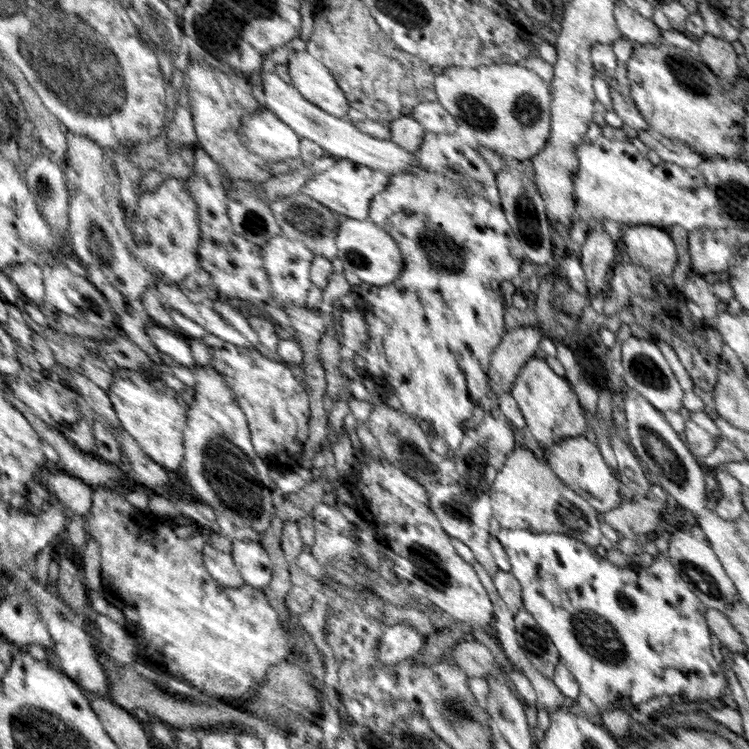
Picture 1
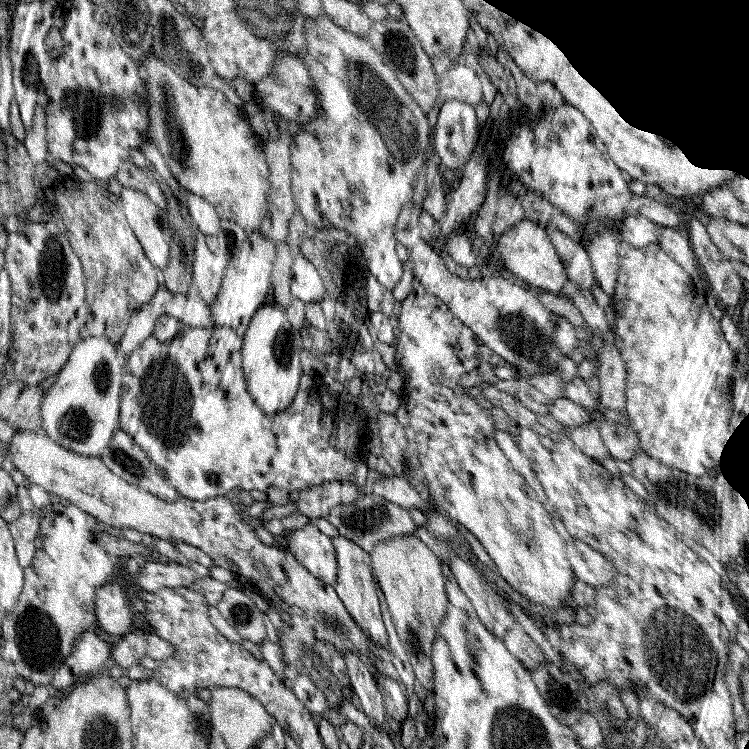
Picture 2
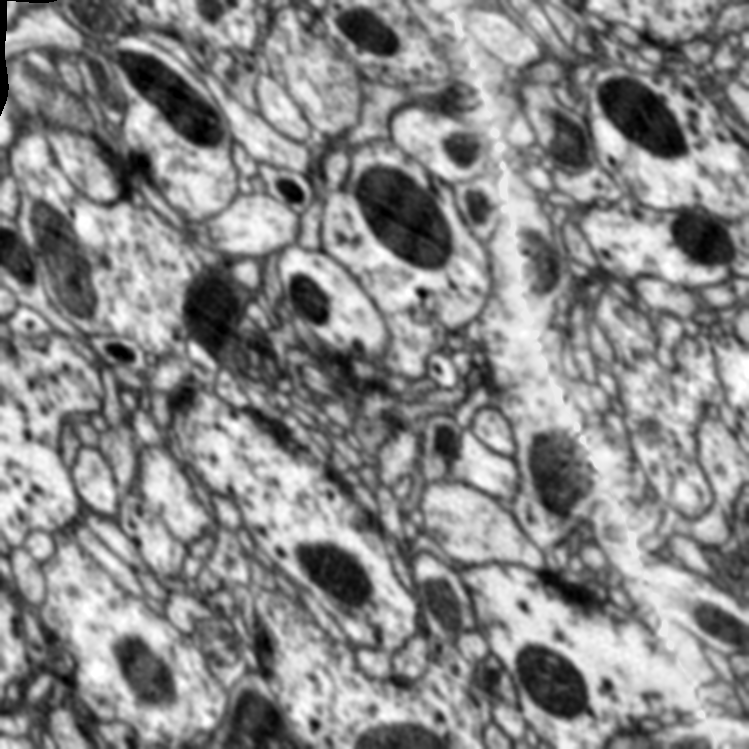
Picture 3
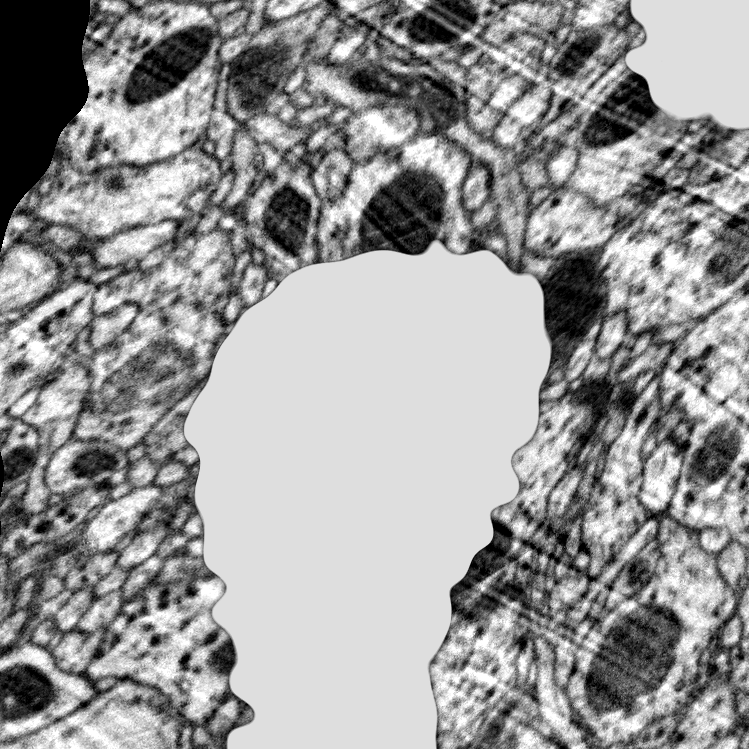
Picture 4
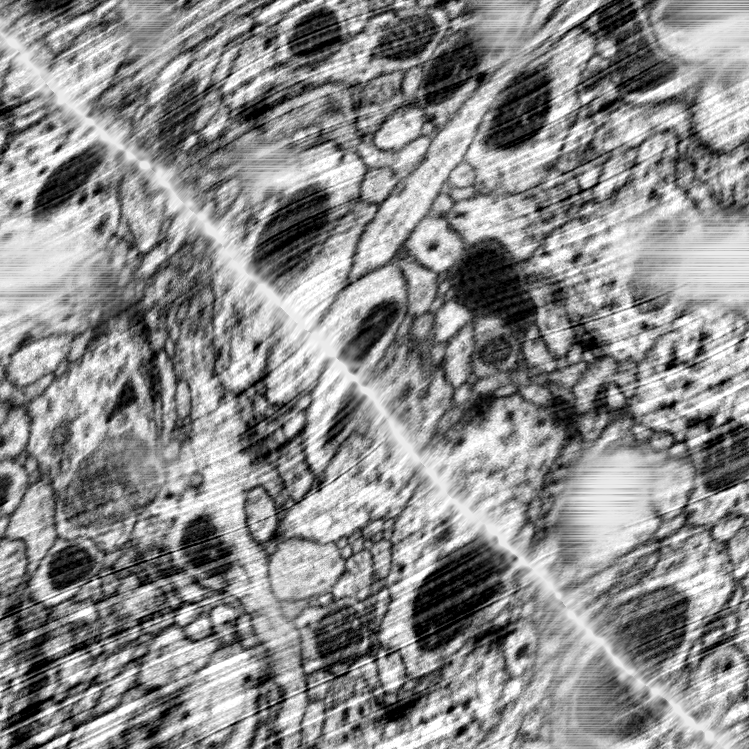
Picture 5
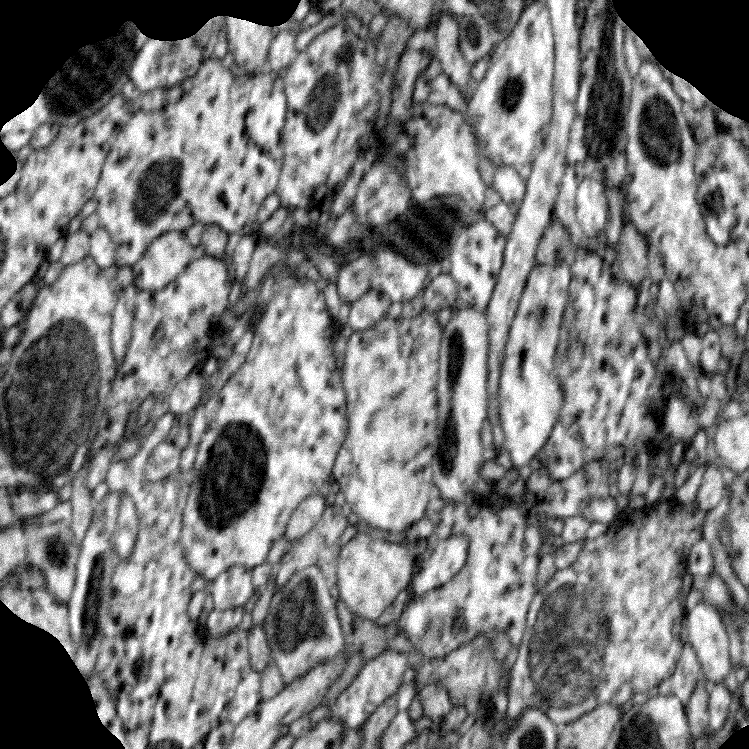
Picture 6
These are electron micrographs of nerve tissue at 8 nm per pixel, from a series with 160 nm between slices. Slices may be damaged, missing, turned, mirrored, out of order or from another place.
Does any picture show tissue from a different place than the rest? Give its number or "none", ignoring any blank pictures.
none

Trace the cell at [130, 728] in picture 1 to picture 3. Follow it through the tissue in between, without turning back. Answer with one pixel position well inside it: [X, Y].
[74, 748]

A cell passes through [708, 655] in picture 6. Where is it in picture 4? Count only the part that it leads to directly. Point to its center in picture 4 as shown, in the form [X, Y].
[116, 251]

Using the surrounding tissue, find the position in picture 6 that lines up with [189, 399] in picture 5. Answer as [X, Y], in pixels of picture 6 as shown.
[571, 517]

